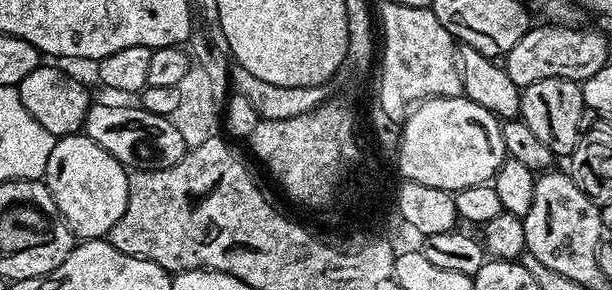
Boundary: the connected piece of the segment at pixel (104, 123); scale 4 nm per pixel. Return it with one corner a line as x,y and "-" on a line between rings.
91,103
84,134
130,170
164,170
168,166
176,166
188,150
184,138
180,138
180,130
176,130
168,116
152,114
130,104

